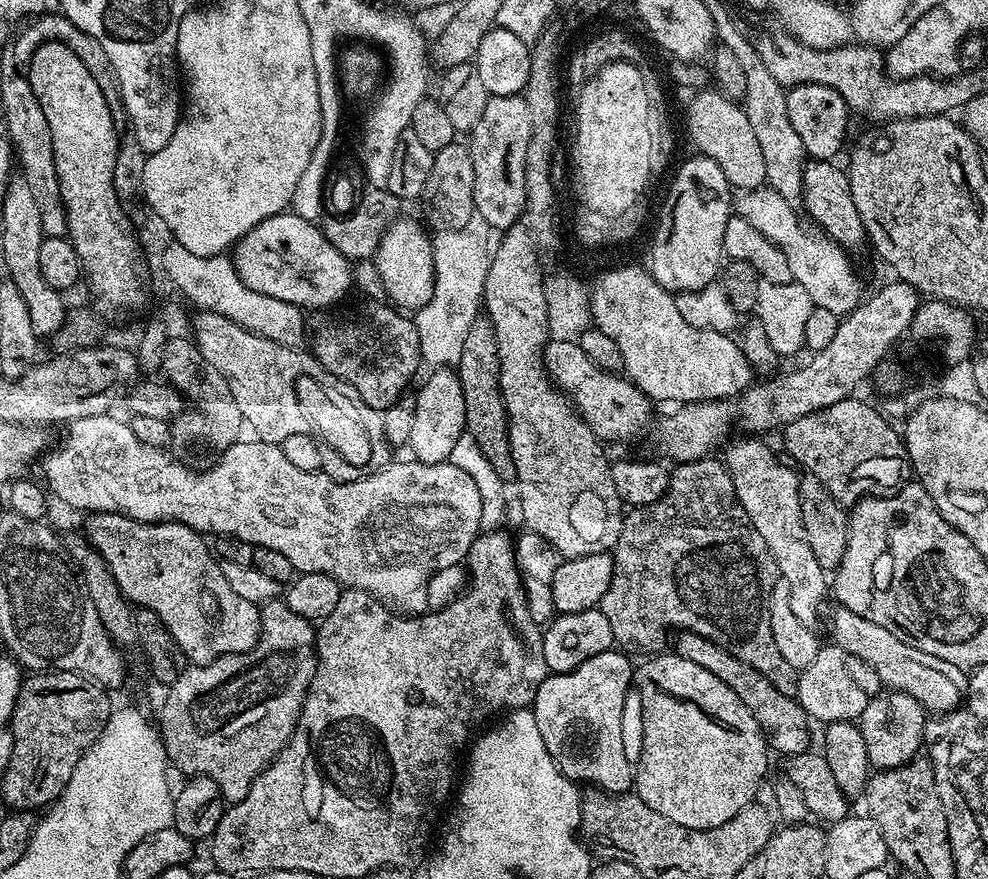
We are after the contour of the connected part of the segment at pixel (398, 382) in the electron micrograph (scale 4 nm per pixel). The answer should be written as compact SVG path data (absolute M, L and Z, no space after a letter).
M384 302L364 303L366 304L362 305L357 312L350 313L349 316L336 316L333 320L320 320L313 328L311 325L310 344L312 340L312 345L310 345L310 351L329 377L337 376L337 378L332 378L337 381L349 380L352 383L353 390L351 389L351 391L358 397L360 404L370 406L375 412L383 413L384 409L394 406L394 402L402 399L413 387L412 379L415 378L416 371L422 368L420 339L415 323L403 311Z

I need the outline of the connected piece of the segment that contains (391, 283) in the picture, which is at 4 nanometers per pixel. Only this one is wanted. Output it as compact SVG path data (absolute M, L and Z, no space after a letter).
M405 216L399 217L385 231L374 257L380 278L383 280L385 297L397 308L406 312L415 312L424 305L428 305L433 297L434 274L432 241L427 229L417 220Z

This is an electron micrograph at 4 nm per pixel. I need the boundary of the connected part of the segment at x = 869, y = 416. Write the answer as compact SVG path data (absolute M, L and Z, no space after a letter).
M856 399L834 402L834 406L792 420L782 429L789 454L819 487L841 502L855 502L869 494L891 494L913 475L901 433L888 425L878 409Z

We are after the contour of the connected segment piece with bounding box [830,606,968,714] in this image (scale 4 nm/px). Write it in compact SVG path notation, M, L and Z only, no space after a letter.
M839 606L833 609L831 643L850 654L858 654L865 663L871 664L876 672L875 679L884 683L881 685L885 689L910 694L910 698L924 705L932 714L960 707L964 693L968 691L965 669L942 662L942 658L934 658L934 654L926 654L926 650L918 650L902 642L902 638L890 634L890 630L877 626L875 622L866 622L866 618L858 618L858 614L850 610Z

